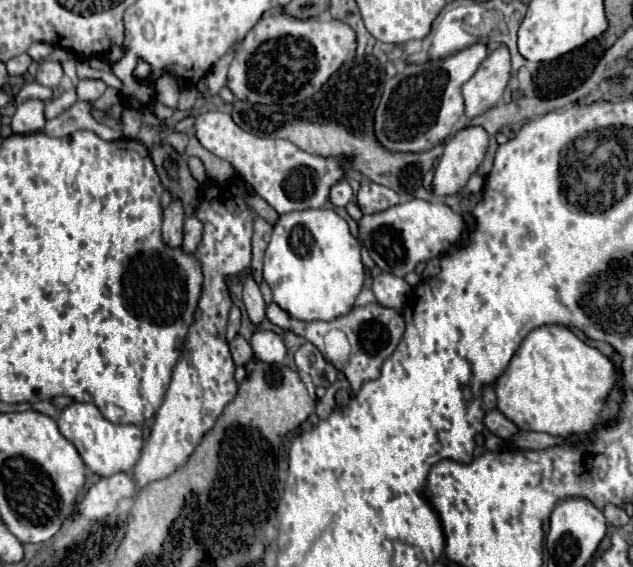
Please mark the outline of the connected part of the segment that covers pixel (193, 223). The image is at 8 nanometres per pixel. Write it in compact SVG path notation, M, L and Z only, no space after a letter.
M189 217L185 219L185 237L183 237L183 251L185 253L193 253L201 241L201 233L203 233L203 227L201 227L201 221L197 217Z

